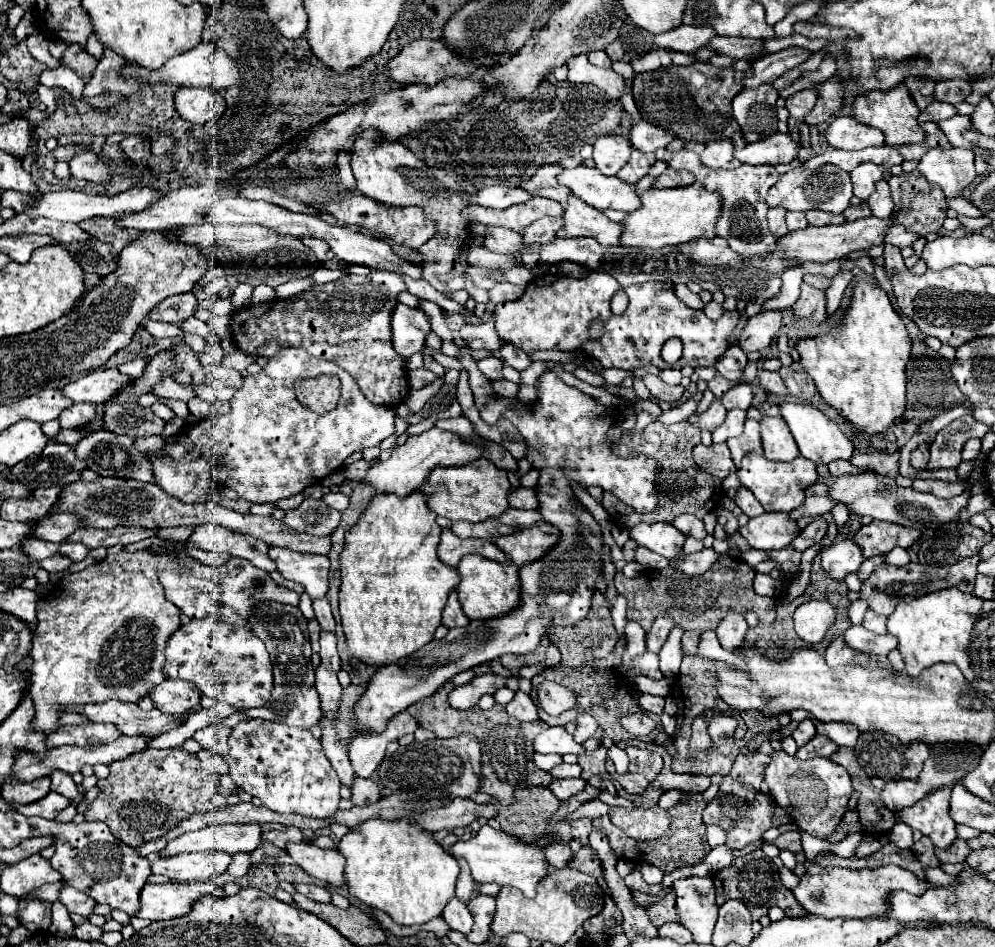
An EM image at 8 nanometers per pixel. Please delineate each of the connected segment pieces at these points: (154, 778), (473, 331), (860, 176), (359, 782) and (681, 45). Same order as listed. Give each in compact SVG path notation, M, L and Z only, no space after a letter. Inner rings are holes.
M145 749L143 753L133 753L123 761L111 763L109 769L109 777L97 781L99 795L89 805L85 819L103 821L117 839L131 847L143 845L143 841L155 841L155 837L163 837L167 829L173 829L173 825L179 825L179 821L185 821L195 813L209 813L227 805L227 797L217 791L215 779L201 769L197 755L191 755L185 749Z
M495 315L485 325L465 325L461 329L461 339L471 347L471 349L499 349L501 339L495 333Z
M871 161L859 163L853 171L851 171L851 181L853 181L853 195L857 195L859 199L867 199L873 191L879 179L885 177L885 169L881 165L875 165Z
M361 777L355 779L355 783L353 783L353 787L351 787L351 793L353 793L353 797L351 797L353 805L375 803L375 801L379 801L379 797L381 797L377 783L375 783L373 779L361 779Z
M679 25L667 33L659 33L653 37L653 47L657 49L671 49L679 53L693 53L695 49L705 47L705 43L715 37L715 29L707 27L691 27Z

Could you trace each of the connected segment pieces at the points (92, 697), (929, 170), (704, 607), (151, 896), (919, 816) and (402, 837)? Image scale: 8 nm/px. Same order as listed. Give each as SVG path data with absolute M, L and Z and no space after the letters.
M149 549L117 555L107 555L103 561L85 567L79 573L59 581L61 587L41 597L37 605L37 631L33 639L33 677L29 697L35 707L31 729L49 735L59 729L59 717L71 705L105 703L109 699L137 703L159 681L165 679L161 667L165 663L165 643L169 635L181 625L179 607L165 599L165 589L159 581L157 567L163 555Z
M929 149L917 169L927 177L927 181L931 181L931 185L941 187L947 199L953 199L959 197L977 177L973 159L975 155L971 149Z
M725 553L703 575L685 575L673 567L645 569L635 579L627 579L623 573L617 573L615 589L627 599L627 619L637 621L645 631L651 629L657 615L669 613L675 619L675 625L685 631L703 633L707 629L717 629L717 623L723 619L727 609L735 609L737 613L755 611L765 625L775 621L773 597L757 595L753 589L753 577L755 571L743 559Z
M149 883L139 895L139 913L135 917L151 921L181 917L201 895L223 897L223 889L213 883Z
M935 789L929 797L923 797L913 807L899 811L899 819L913 831L927 835L939 849L945 849L955 841L955 821L949 815L951 789Z
M371 819L365 821L359 829L349 831L339 847L341 855L347 859L345 865L345 883L351 897L357 897L365 905L377 907L385 911L397 925L423 925L433 917L439 917L447 901L455 895L455 881L459 875L457 859L451 857L443 847L433 841L431 833L417 829L405 819L399 821L385 821L385 819Z

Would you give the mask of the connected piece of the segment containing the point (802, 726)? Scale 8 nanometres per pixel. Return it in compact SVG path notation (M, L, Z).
M803 719L803 721L797 725L797 729L793 731L791 737L795 739L797 747L803 747L809 739L815 737L815 725L813 725L813 721L811 721L811 719Z

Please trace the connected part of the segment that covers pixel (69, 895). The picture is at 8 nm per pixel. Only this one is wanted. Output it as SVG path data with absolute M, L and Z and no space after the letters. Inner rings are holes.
M63 885L63 889L59 891L59 901L69 909L69 913L79 913L83 917L89 917L95 907L95 901L91 901L91 897L87 897L85 893L79 893L69 885Z

